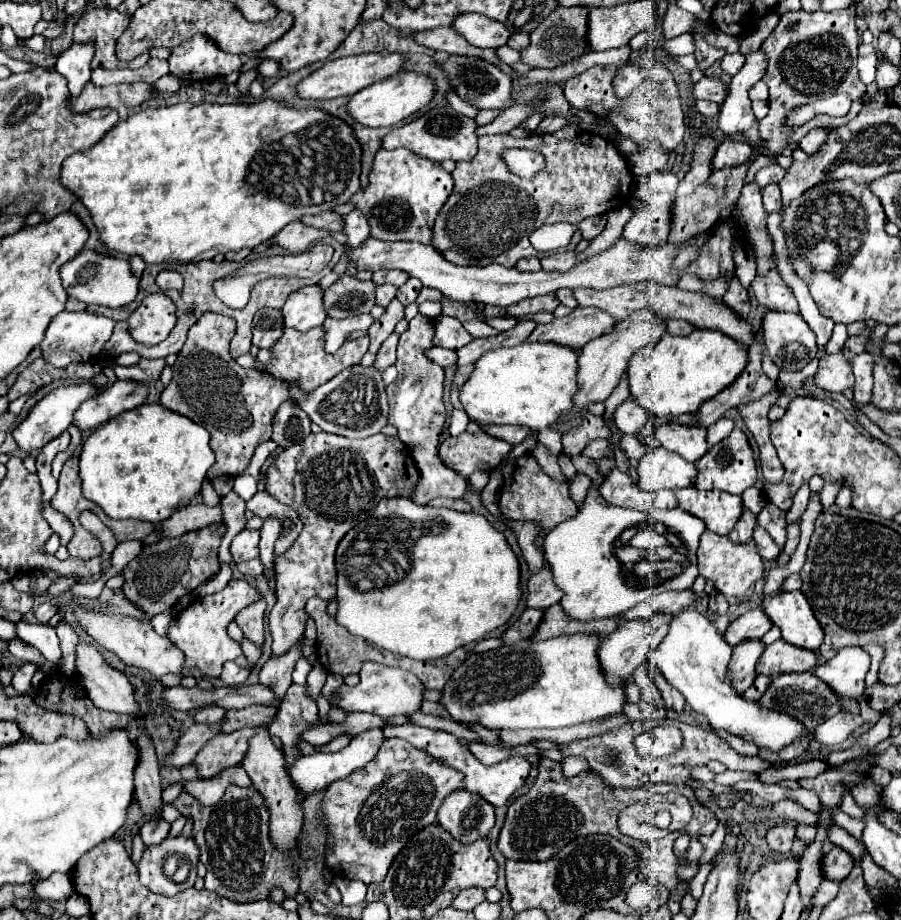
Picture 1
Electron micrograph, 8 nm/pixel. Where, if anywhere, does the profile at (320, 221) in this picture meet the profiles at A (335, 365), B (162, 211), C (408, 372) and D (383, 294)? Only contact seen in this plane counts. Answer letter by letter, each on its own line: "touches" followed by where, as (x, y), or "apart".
A: apart
B: touches (316, 214)
C: apart
D: apart

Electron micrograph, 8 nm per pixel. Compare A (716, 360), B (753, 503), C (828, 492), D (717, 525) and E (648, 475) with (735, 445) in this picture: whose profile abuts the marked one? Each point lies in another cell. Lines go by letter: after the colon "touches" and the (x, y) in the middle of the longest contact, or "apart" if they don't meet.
A: apart
B: touches (748, 487)
C: apart
D: touches (718, 489)
E: touches (697, 473)

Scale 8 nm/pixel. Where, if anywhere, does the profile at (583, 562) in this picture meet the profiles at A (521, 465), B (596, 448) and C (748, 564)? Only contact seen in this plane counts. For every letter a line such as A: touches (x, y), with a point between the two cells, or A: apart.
A: touches (563, 521)
B: touches (587, 456)
C: touches (696, 552)

